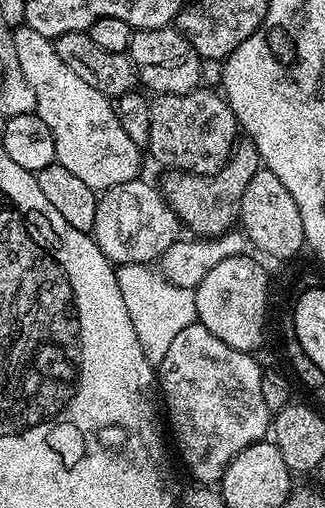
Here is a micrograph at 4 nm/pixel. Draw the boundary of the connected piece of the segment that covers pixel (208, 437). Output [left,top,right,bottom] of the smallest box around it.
[155,323,271,486]

